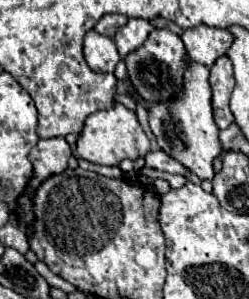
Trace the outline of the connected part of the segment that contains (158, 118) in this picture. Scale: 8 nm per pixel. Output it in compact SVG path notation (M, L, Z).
M189 62L185 70L185 88L181 96L163 104L151 104L149 124L153 134L157 136L157 144L161 150L177 158L201 180L213 180L215 172L211 162L221 154L221 142L219 142L219 128L213 120L213 110L211 110L209 70L203 64Z

